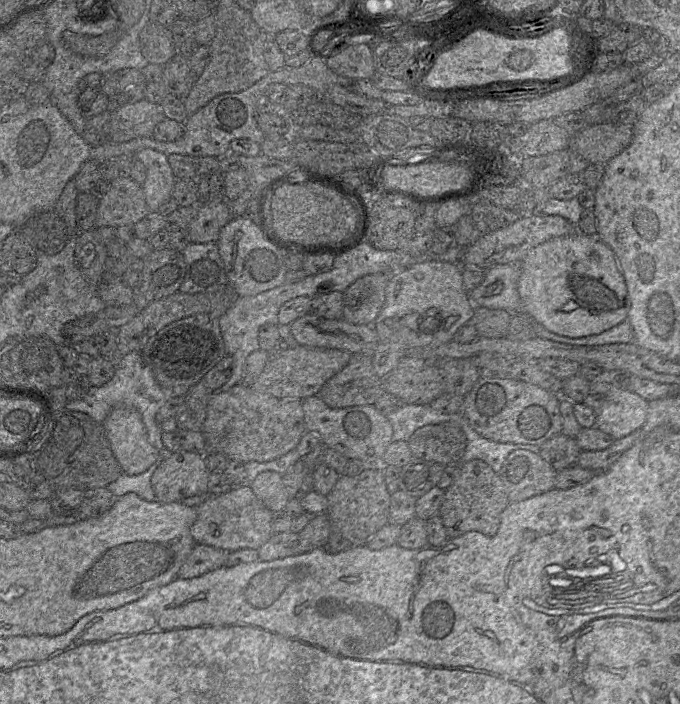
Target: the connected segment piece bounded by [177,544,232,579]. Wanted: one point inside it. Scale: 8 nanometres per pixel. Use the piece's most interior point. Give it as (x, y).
(203, 559)

